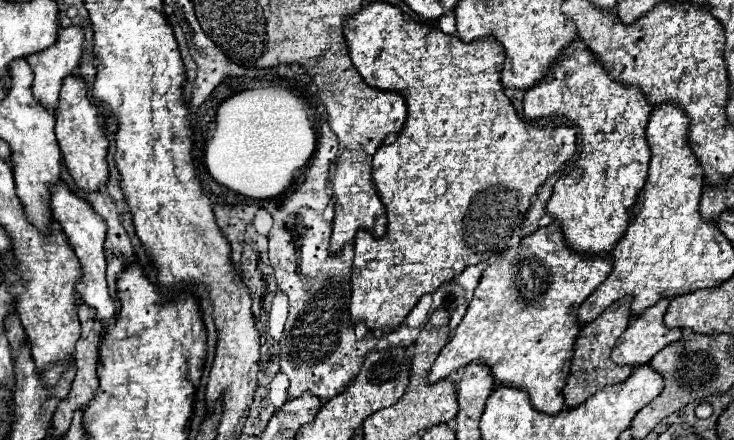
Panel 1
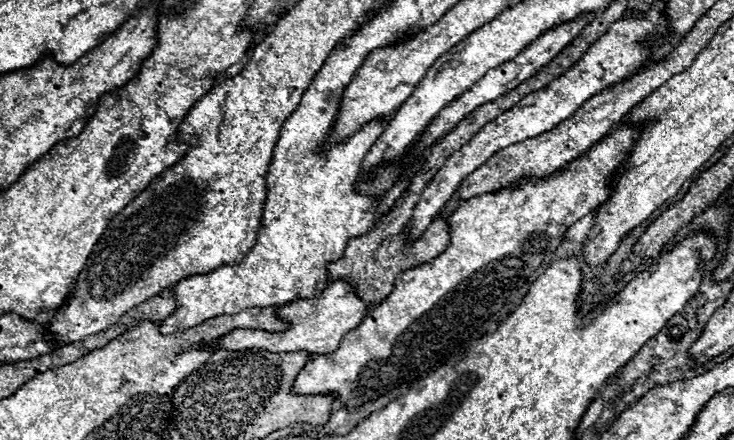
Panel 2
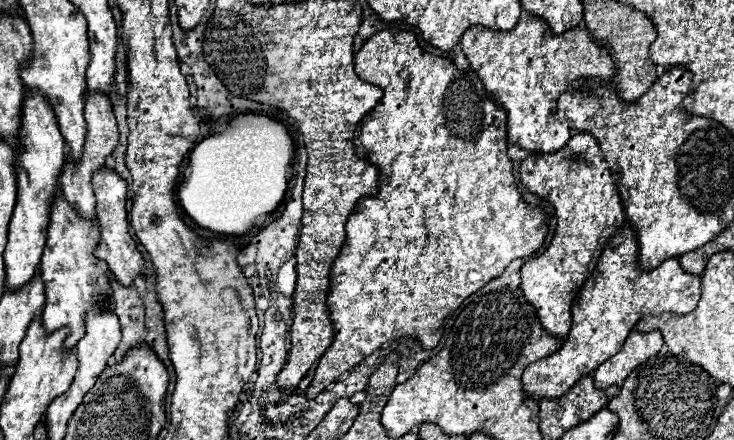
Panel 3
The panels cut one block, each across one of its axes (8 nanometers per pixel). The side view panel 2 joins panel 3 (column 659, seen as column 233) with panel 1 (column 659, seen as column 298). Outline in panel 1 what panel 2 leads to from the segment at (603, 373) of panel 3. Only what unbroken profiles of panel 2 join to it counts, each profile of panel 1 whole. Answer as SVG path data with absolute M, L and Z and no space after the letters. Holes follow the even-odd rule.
M662 298L644 314L630 320L626 332L618 338L612 350L612 360L616 364L648 364L658 350L662 350L670 342L676 342L682 336L682 328L664 326L662 318L666 314L668 302L670 298Z

